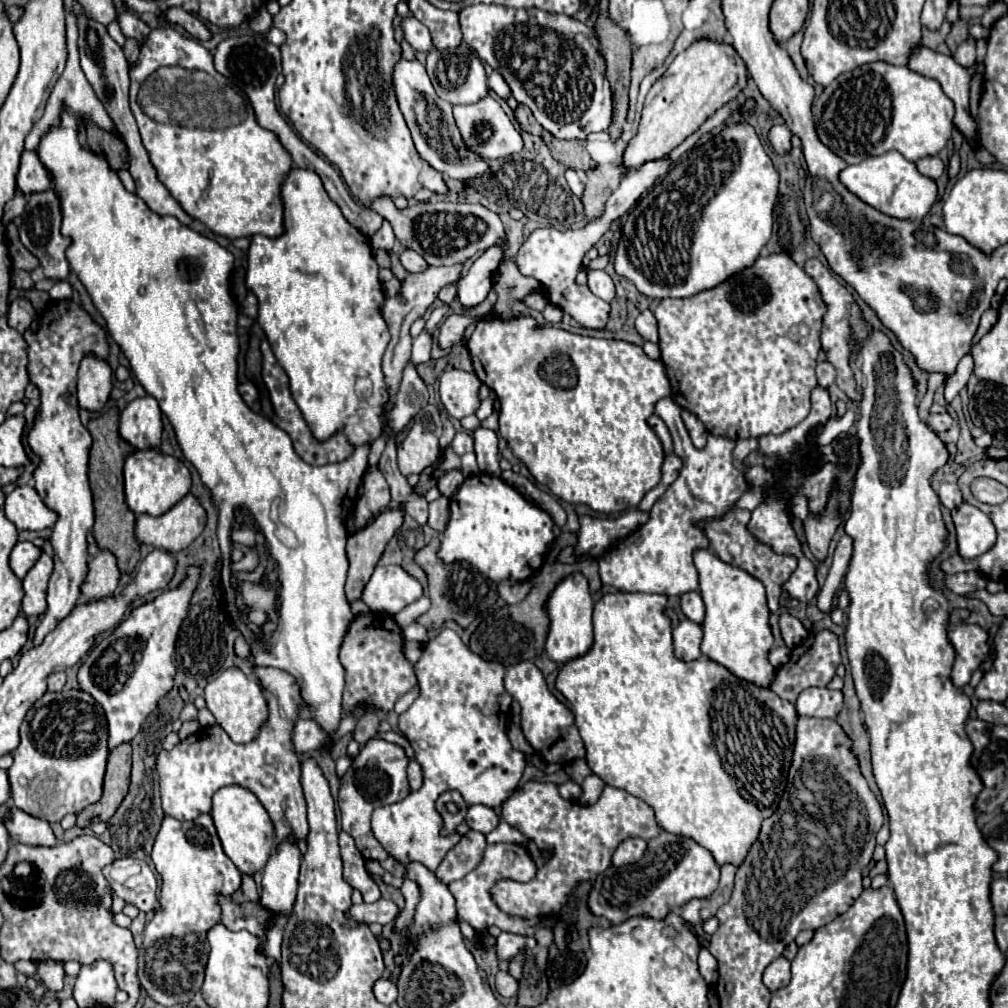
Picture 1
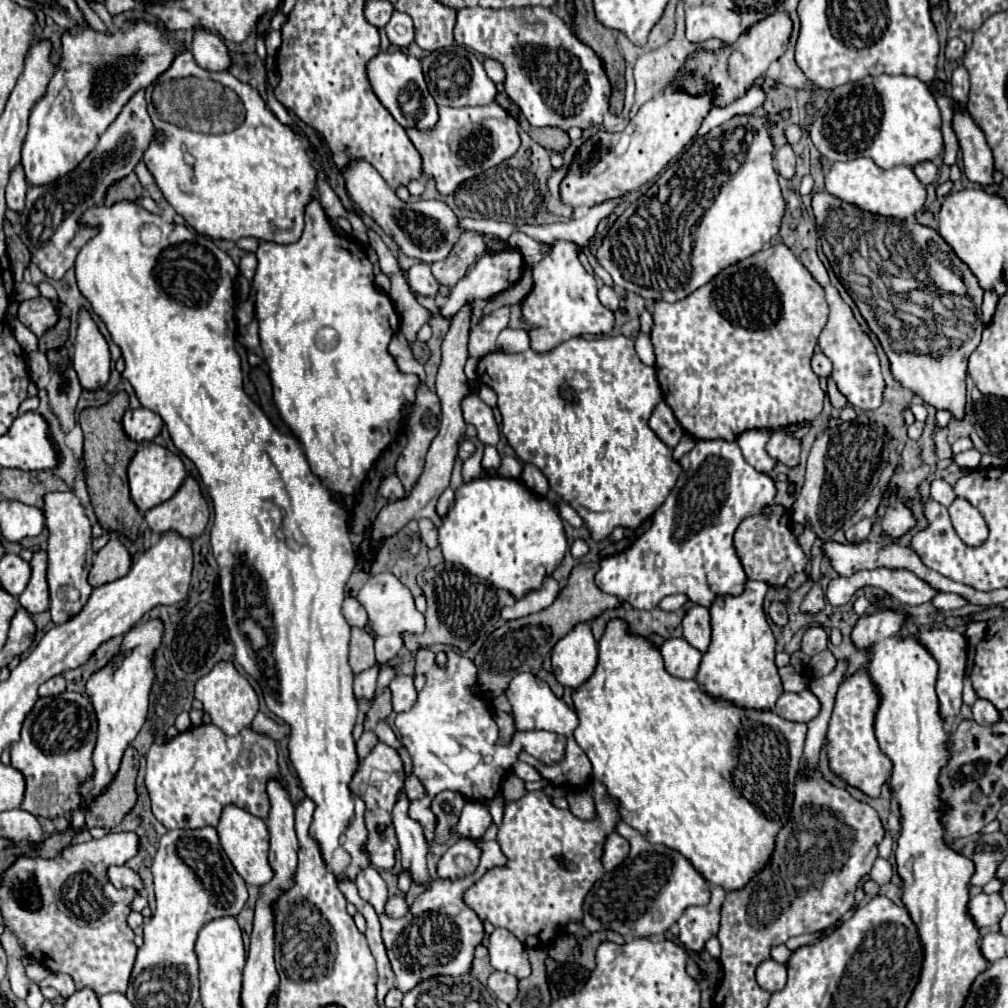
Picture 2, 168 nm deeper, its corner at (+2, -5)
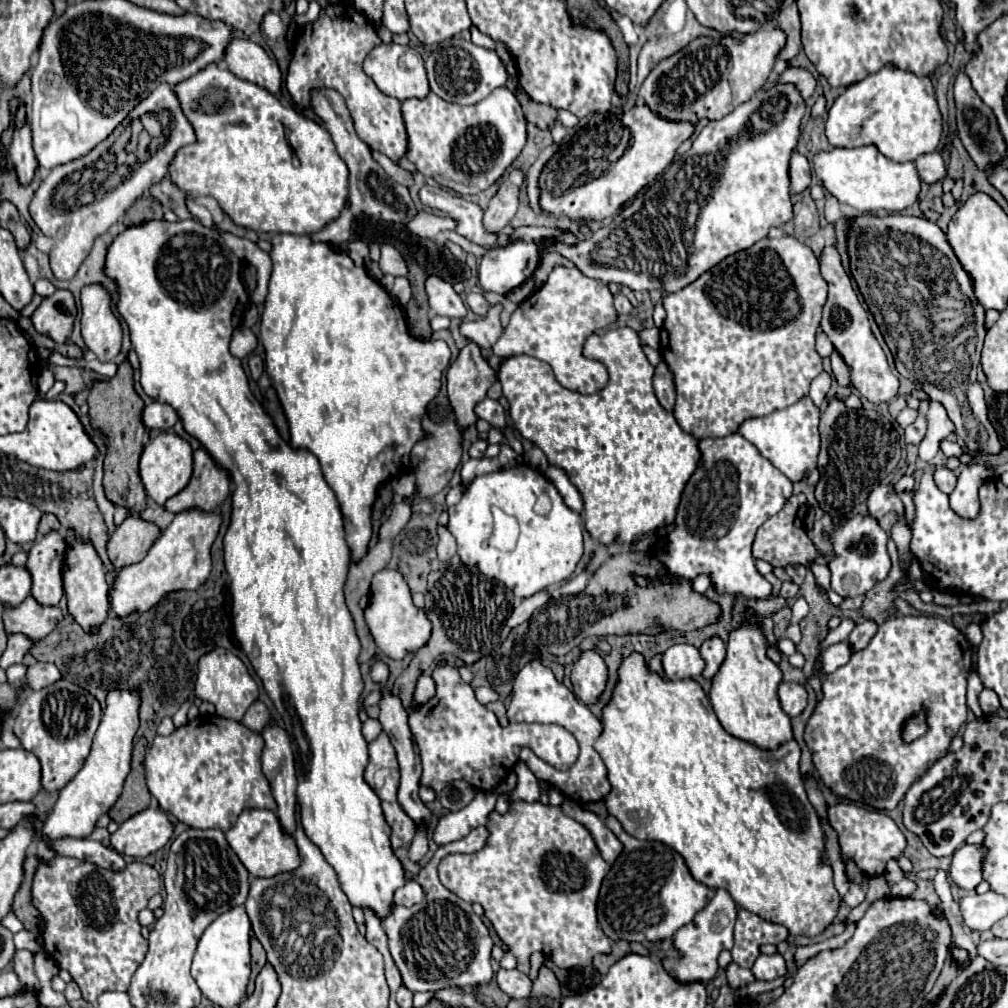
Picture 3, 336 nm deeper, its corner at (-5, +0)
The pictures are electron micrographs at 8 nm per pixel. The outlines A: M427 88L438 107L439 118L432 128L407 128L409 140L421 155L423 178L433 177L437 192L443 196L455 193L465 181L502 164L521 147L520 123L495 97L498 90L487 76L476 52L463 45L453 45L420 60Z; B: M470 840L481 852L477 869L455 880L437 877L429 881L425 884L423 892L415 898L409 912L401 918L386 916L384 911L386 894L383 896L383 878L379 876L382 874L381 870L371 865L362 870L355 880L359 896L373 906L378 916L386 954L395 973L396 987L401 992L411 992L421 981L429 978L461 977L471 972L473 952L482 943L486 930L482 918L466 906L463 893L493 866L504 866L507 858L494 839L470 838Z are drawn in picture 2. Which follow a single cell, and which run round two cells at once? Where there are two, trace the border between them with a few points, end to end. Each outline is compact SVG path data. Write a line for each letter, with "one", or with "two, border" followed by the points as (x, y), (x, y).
A: two, border (494, 101), (477, 106), (453, 107), (444, 105), (438, 107)
B: one

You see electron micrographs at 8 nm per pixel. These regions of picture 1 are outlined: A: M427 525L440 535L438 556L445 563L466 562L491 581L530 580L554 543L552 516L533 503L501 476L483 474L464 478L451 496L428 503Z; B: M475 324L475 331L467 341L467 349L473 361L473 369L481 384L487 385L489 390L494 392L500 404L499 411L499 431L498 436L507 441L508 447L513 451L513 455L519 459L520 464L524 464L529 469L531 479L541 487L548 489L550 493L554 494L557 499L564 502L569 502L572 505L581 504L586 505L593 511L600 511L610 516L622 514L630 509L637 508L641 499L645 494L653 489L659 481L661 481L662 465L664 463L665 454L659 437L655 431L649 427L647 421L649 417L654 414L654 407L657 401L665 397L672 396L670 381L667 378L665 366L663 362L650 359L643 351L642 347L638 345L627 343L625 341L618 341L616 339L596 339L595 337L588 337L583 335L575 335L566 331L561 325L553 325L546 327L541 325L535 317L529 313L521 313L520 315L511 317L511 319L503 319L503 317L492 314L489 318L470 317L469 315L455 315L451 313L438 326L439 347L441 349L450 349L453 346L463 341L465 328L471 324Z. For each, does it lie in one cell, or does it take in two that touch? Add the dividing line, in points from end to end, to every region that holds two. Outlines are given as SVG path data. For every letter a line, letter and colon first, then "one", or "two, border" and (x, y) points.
A: two, border (450, 500), (449, 517), (441, 535)
B: one

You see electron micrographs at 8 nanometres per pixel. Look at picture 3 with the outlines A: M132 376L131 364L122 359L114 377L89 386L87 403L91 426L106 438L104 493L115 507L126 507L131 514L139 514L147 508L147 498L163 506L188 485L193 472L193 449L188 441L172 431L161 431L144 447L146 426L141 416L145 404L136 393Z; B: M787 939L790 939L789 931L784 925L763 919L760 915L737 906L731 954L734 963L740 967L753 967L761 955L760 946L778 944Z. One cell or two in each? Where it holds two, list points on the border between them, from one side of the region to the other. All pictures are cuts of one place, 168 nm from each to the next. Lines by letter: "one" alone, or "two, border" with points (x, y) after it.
A: two, border (144, 447), (138, 460), (138, 474), (147, 497)
B: one

